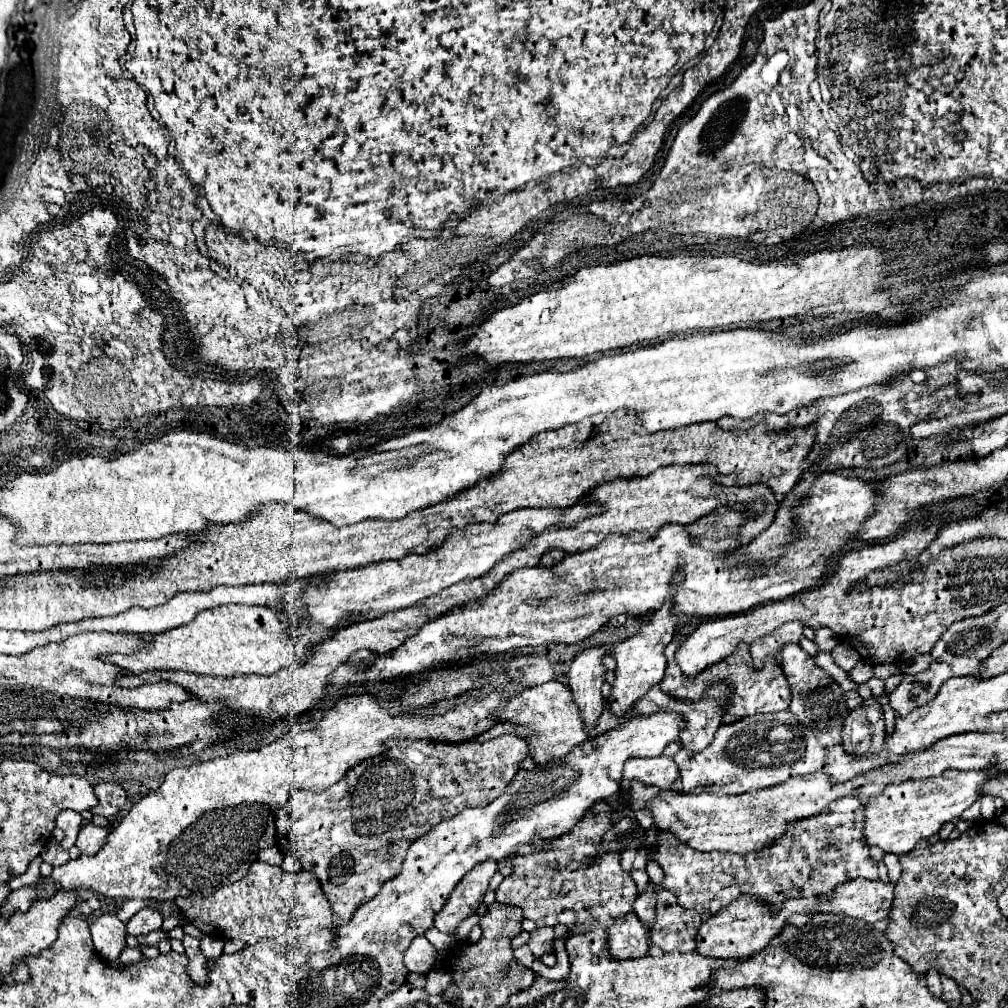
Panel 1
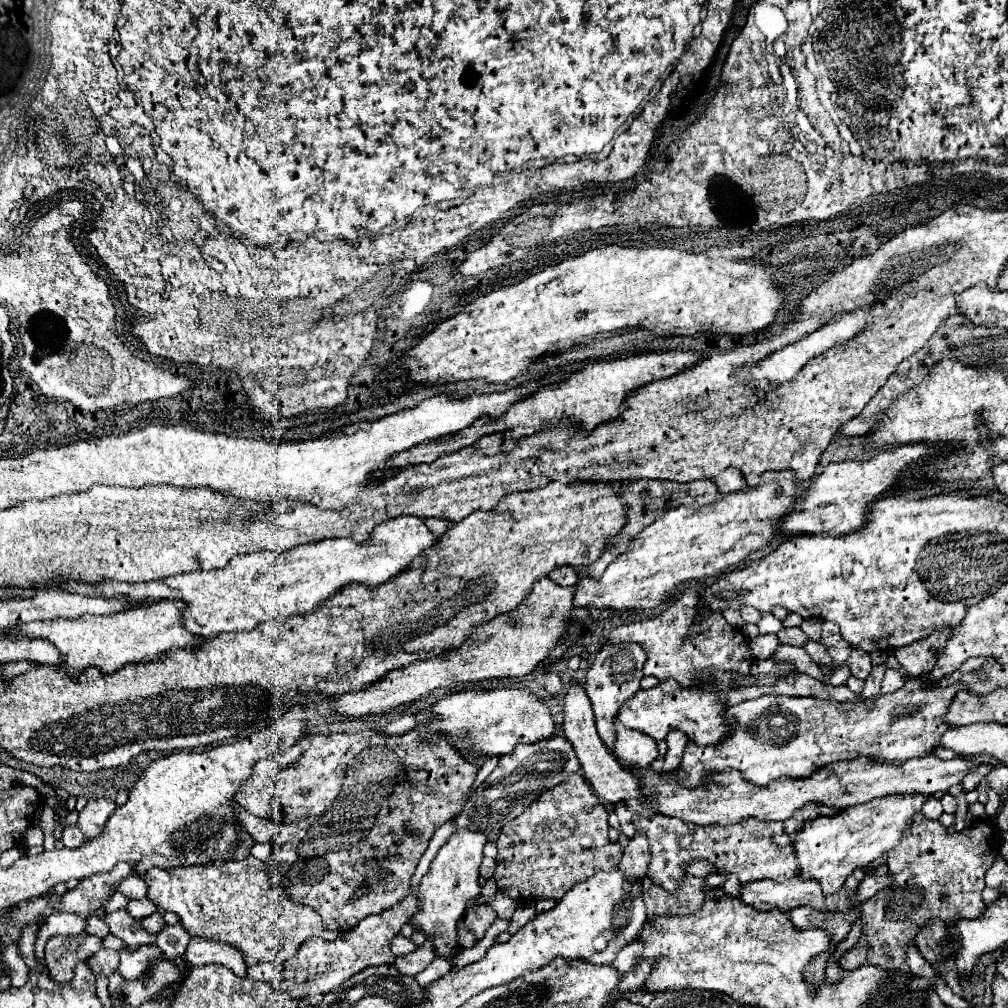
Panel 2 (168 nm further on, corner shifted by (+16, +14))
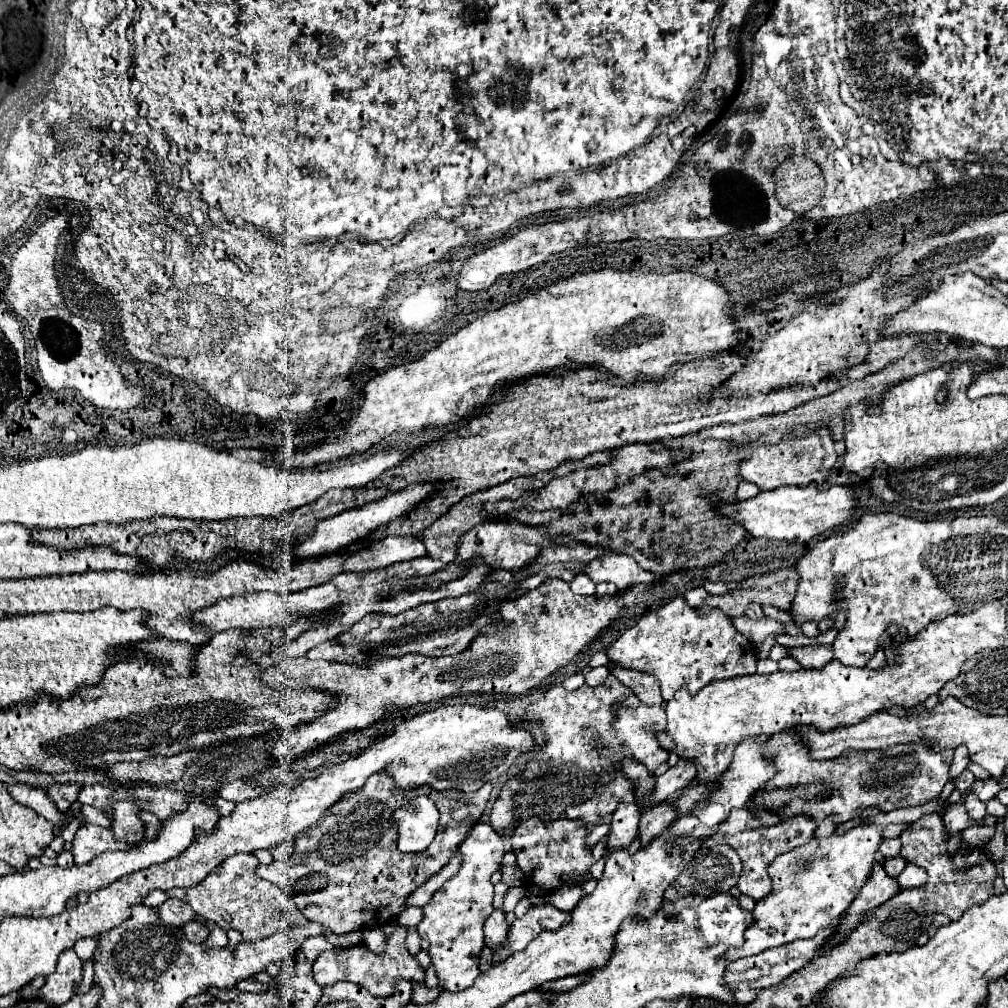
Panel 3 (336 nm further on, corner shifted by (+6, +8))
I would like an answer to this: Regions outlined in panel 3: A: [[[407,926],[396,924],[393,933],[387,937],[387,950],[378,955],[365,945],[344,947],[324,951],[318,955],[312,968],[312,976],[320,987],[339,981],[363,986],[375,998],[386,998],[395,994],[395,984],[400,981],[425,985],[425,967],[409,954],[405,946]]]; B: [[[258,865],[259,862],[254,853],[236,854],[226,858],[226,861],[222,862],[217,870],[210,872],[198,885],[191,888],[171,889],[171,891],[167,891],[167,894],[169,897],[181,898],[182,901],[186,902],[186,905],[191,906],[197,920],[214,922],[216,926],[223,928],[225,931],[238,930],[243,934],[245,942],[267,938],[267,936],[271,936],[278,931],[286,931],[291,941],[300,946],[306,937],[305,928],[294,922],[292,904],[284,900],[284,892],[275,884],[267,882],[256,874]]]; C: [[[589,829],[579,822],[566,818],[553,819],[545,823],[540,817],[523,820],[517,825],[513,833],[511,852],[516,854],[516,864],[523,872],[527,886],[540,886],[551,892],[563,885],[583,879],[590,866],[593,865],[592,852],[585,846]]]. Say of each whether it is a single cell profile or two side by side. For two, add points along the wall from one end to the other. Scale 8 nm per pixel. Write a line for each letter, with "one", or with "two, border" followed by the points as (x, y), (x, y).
A: one
B: one
C: one

